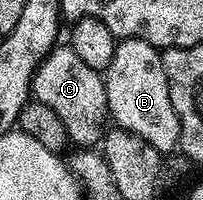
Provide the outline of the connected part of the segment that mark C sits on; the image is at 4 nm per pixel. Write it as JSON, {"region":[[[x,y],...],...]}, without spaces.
{"region":[[[56,47],[40,63],[31,80],[34,100],[45,103],[65,123],[67,140],[75,147],[95,147],[109,128],[107,83],[104,74],[84,63],[81,55],[69,47]]]}

